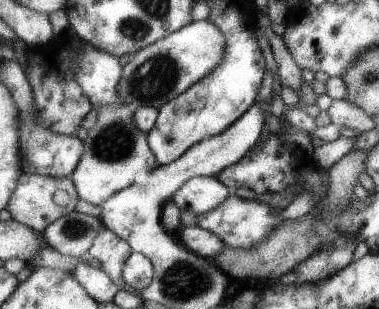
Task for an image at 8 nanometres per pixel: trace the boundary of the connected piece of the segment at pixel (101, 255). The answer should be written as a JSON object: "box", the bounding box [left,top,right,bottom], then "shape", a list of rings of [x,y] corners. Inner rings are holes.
{"box":[86,227,132,289],"shape":[[[103,227],[95,243],[86,252],[86,256],[97,258],[101,262],[100,269],[106,272],[120,289],[128,289],[122,272],[125,261],[128,256],[131,256],[132,251],[132,248],[120,236]]]}

